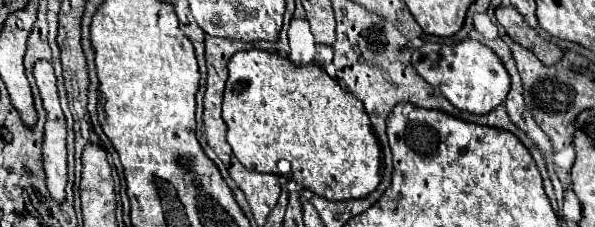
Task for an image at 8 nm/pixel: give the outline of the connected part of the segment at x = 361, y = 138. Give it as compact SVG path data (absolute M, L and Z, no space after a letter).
M259 49L235 53L231 57L231 61L229 61L229 79L227 79L227 87L225 87L225 95L223 95L223 121L229 127L229 131L227 131L229 145L231 145L233 153L235 153L235 157L247 169L253 169L253 171L259 171L259 173L277 173L277 161L279 159L287 159L291 163L291 177L293 177L293 181L301 183L305 189L309 189L315 195L325 197L329 201L347 201L347 199L357 199L357 197L363 199L371 191L375 191L379 187L379 183L381 183L381 173L379 173L379 167L381 167L381 147L379 147L379 141L377 141L377 137L373 133L373 127L371 127L371 121L369 121L369 117L365 113L363 103L355 95L351 95L345 89L341 89L339 83L335 79L331 79L315 63L295 65L287 57L279 57L275 53L267 53L267 51L259 51Z

